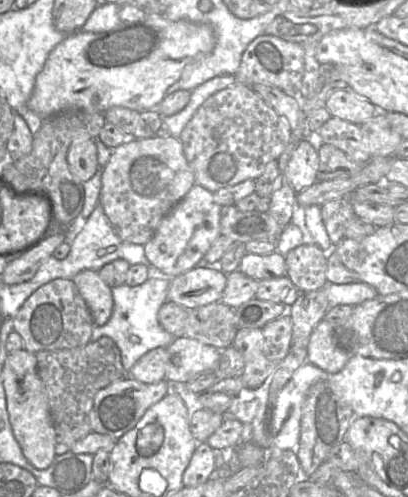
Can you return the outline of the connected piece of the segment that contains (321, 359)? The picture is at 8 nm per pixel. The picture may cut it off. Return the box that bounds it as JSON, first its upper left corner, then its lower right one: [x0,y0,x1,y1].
[307,319,352,373]

